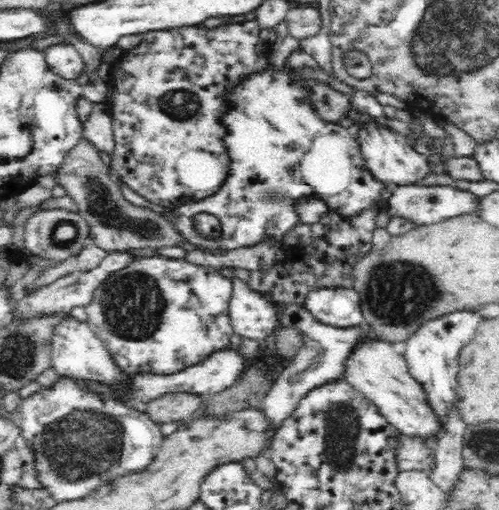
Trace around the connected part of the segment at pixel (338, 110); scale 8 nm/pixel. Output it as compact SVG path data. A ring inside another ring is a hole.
M315 82L313 87L312 101L315 102L316 111L322 119L328 122L336 123L348 116L349 98L350 95L342 94L322 82Z

